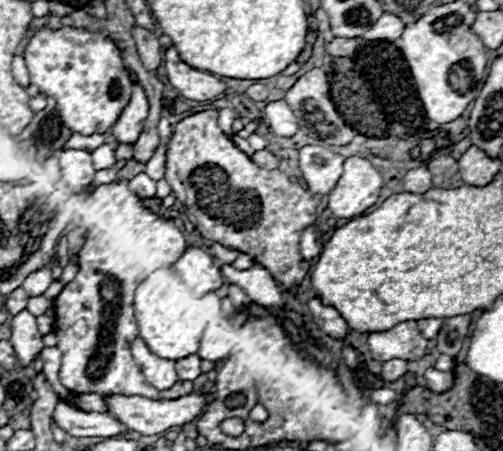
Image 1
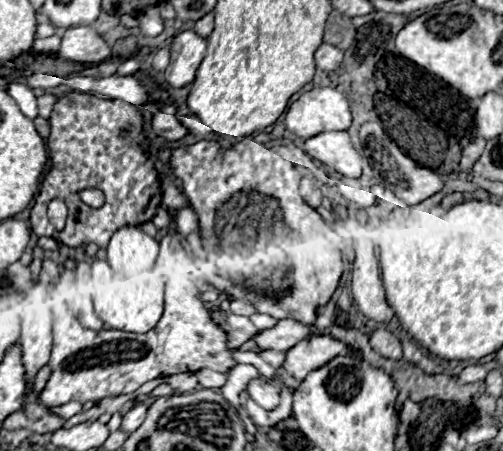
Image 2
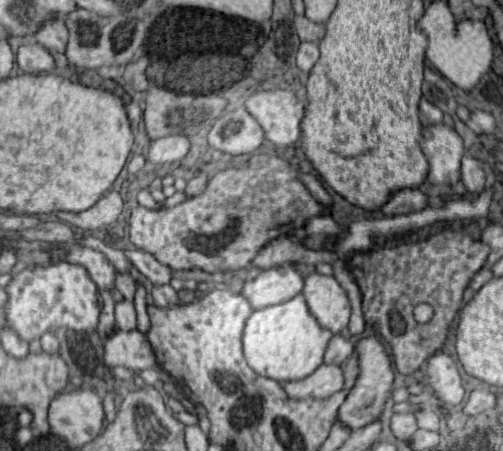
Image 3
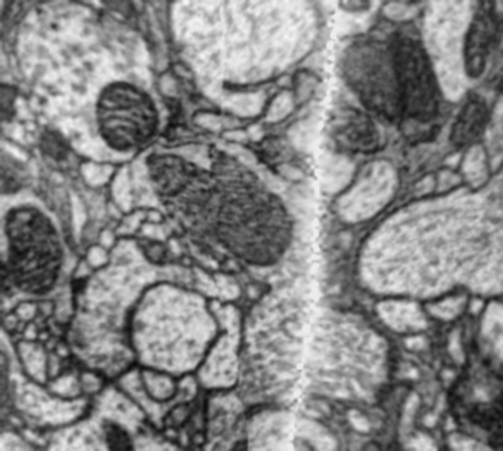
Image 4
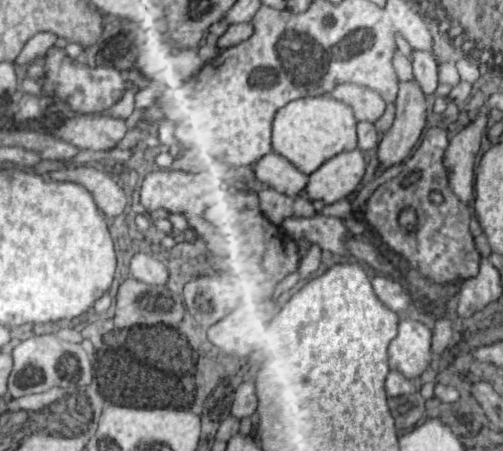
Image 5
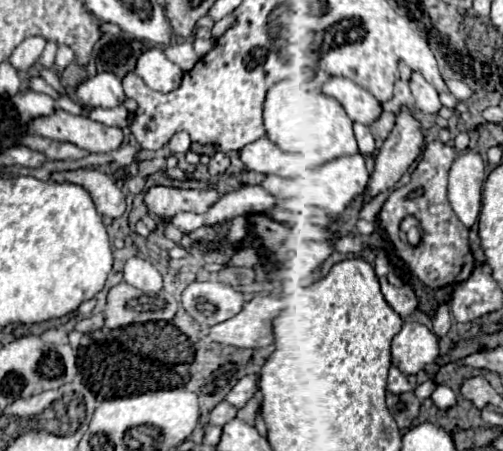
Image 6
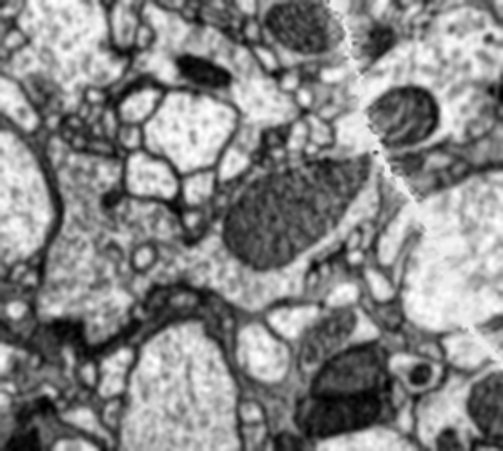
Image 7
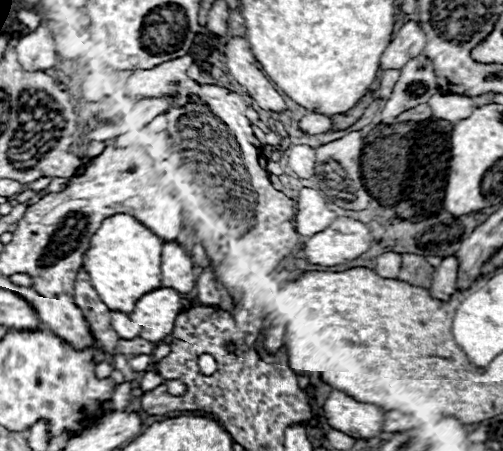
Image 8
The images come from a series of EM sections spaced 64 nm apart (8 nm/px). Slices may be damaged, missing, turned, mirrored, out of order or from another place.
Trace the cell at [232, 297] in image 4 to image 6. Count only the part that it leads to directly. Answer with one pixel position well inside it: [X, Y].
[260, 156]

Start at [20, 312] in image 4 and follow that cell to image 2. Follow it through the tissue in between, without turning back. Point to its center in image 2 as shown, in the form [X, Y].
[137, 415]

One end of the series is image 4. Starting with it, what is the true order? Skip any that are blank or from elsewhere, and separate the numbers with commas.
4, 7, 8, 2, 1, 3, 5, 6

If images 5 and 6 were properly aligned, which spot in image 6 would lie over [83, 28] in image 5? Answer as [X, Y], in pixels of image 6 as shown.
[81, 29]

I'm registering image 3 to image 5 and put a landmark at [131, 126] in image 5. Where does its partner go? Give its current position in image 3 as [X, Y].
[112, 277]

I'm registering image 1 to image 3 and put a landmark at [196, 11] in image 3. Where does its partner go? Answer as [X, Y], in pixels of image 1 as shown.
[404, 70]

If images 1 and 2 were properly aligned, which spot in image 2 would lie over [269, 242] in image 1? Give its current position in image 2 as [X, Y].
[216, 190]

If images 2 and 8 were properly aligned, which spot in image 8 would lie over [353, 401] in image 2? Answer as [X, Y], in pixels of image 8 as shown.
[157, 11]

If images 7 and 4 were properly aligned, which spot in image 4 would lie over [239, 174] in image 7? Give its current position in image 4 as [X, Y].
[206, 272]

